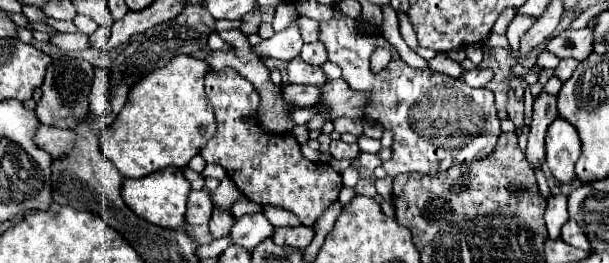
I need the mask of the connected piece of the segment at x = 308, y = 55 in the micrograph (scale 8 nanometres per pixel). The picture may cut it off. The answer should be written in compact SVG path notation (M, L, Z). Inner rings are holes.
M321 42L303 44L299 58L303 58L311 66L321 66L321 64L327 62L327 52L325 52L325 46Z

